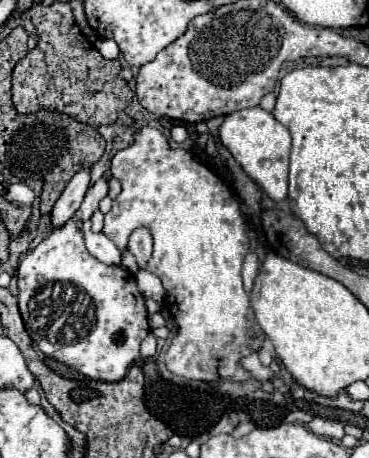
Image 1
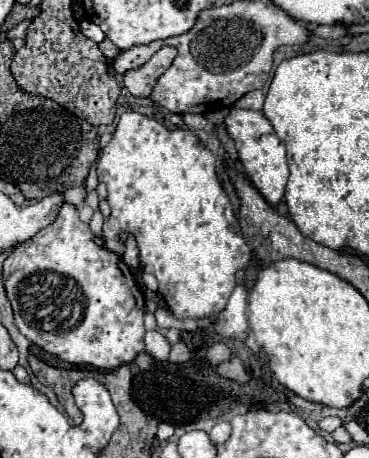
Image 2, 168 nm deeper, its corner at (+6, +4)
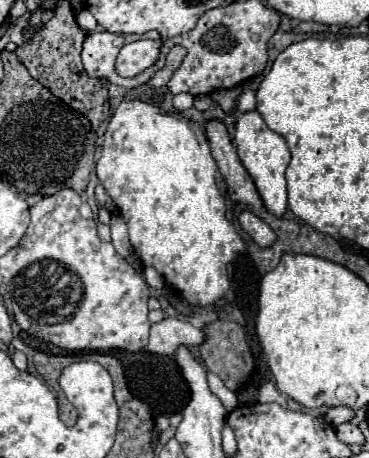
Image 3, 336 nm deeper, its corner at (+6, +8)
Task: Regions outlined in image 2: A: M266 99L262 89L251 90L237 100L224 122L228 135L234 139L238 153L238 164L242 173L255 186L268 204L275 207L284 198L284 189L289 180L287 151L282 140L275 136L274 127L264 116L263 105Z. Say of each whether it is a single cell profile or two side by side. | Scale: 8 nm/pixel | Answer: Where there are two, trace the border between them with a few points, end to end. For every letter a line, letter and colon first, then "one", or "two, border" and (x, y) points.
A: two, border (233, 107), (248, 108), (262, 111)

